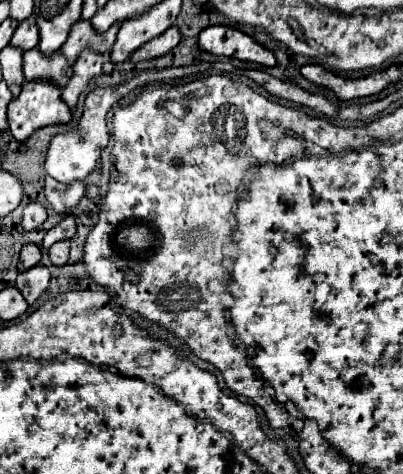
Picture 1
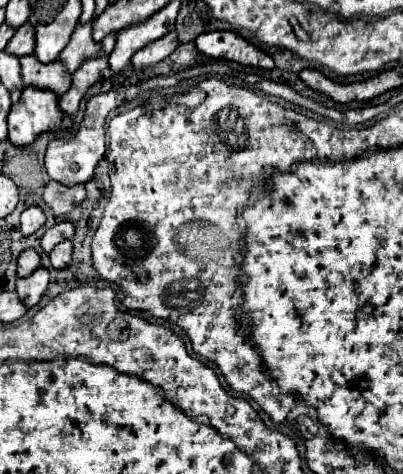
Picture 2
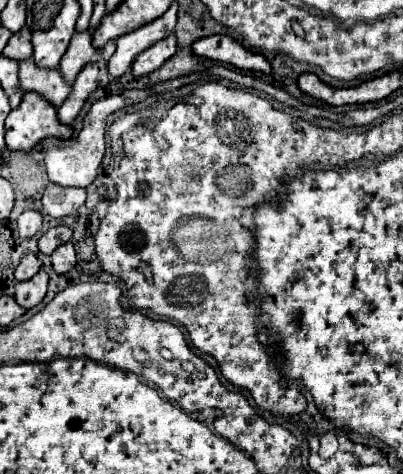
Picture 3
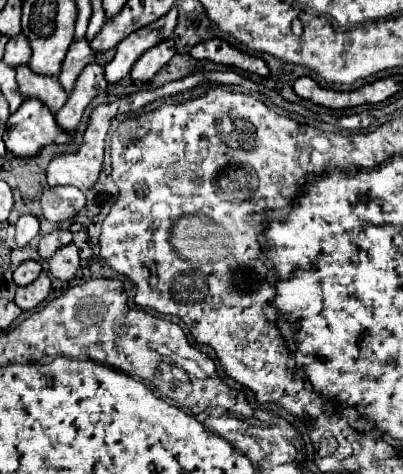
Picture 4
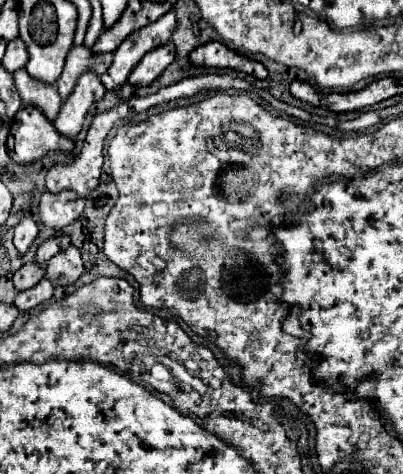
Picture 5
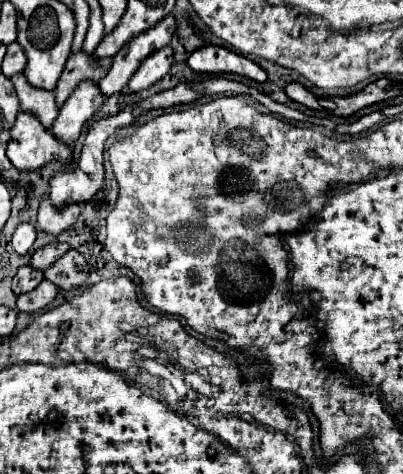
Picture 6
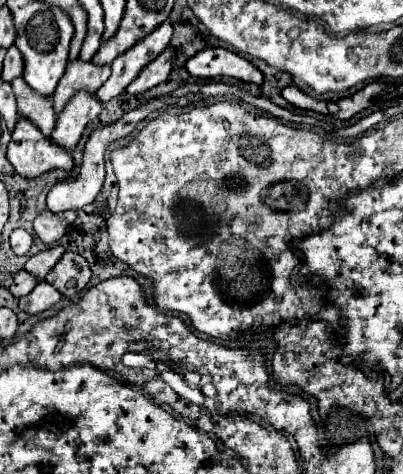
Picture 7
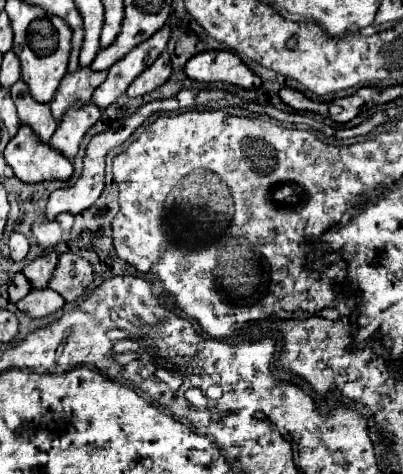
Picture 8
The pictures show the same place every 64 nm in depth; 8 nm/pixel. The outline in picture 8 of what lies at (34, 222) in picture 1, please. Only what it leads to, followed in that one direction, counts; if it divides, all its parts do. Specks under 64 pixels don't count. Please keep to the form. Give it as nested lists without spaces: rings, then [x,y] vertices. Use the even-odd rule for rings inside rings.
[[[14,232],[14,234],[10,234],[10,242],[8,242],[8,246],[10,246],[10,256],[12,256],[12,260],[22,262],[22,260],[26,258],[26,254],[28,254],[30,242],[28,242],[28,238],[26,238],[24,234]]]

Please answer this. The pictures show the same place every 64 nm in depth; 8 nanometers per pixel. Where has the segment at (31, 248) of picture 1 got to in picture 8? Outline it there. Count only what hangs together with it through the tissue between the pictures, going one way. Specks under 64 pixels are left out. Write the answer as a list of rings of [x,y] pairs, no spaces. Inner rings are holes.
[[[18,272],[18,274],[14,276],[10,288],[8,288],[8,294],[10,294],[10,300],[12,300],[12,302],[18,302],[18,300],[24,298],[30,290],[32,290],[32,286],[28,284],[28,278],[26,278],[22,272]]]

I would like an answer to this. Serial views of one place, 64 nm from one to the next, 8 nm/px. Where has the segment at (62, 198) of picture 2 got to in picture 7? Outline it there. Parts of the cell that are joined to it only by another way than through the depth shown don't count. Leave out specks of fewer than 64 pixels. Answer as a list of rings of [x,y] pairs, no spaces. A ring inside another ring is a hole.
[[[44,210],[34,220],[34,232],[46,244],[52,244],[52,242],[58,242],[68,232],[68,228],[72,226],[74,220],[76,220],[76,212],[72,212],[72,210],[62,212],[62,214],[54,214],[54,212]]]

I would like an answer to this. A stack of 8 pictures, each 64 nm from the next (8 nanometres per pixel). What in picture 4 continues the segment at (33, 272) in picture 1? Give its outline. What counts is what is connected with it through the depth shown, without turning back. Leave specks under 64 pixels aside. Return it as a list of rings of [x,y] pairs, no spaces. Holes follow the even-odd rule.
[[[42,272],[32,284],[28,284],[28,286],[18,286],[14,302],[16,302],[22,310],[30,310],[30,308],[38,306],[42,300],[46,300],[48,290],[50,290],[50,278]]]

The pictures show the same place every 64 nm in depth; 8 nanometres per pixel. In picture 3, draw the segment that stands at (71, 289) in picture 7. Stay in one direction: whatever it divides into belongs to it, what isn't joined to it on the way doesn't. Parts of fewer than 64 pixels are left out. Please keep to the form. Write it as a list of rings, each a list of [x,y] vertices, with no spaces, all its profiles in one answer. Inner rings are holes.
[[[66,242],[60,248],[56,248],[50,258],[52,258],[52,268],[58,274],[64,274],[64,272],[68,272],[70,268],[76,266],[76,252],[74,252],[72,242]]]

